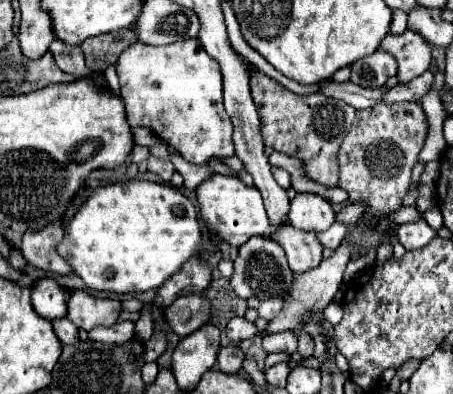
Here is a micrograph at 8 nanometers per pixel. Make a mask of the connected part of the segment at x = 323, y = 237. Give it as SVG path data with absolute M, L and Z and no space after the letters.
M334 223L330 229L326 229L324 233L318 233L318 241L322 247L326 249L336 249L340 245L340 241L346 237L348 227L342 223Z

